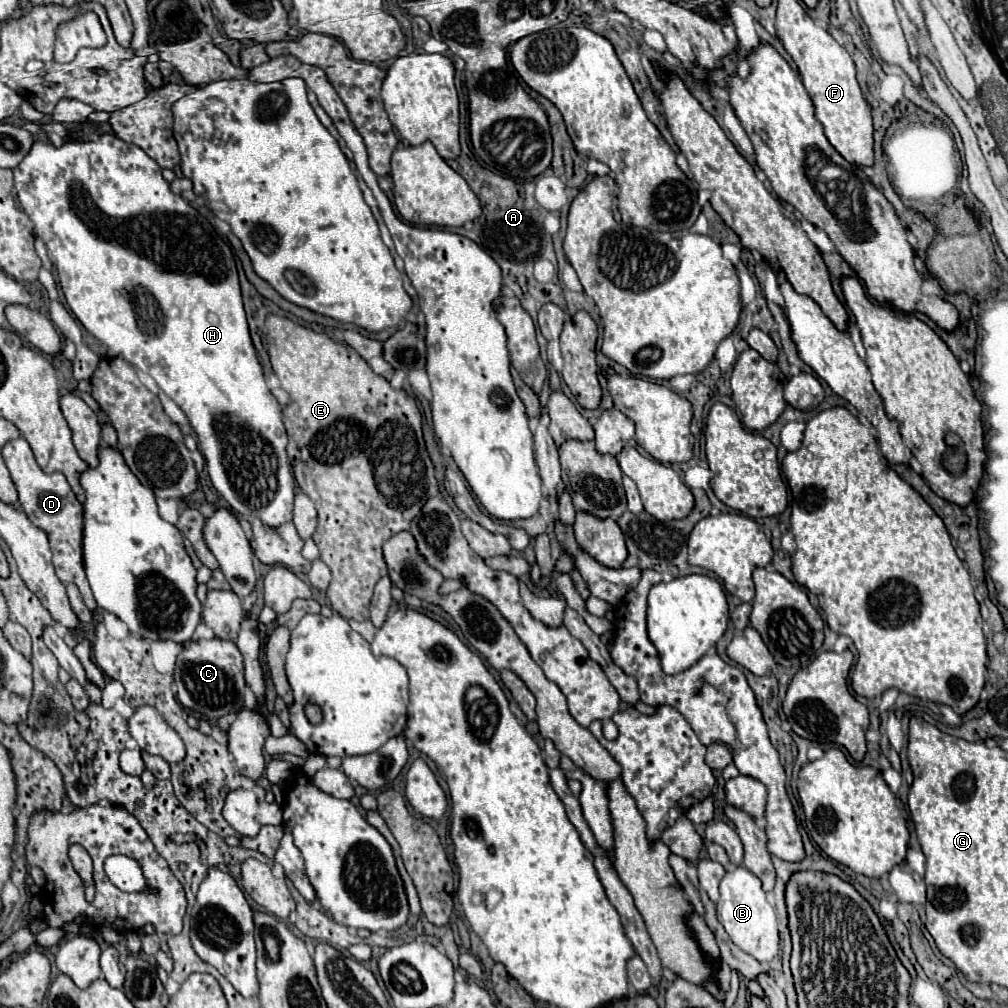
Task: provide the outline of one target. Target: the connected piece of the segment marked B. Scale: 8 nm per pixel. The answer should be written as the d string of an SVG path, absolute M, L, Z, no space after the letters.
M738 866L734 870L728 870L726 876L722 878L720 900L718 900L718 920L724 926L730 940L746 954L754 956L760 962L770 962L772 958L776 958L780 950L776 910L772 904L768 904L768 898L762 890L762 882L748 868Z

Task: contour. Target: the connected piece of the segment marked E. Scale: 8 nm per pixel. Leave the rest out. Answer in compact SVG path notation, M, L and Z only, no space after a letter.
M270 314L272 318L266 316L266 328L268 328L268 354L270 362L272 362L272 370L280 380L280 386L290 394L290 404L282 410L282 422L286 426L288 432L288 458L292 460L292 468L294 468L294 476L296 482L300 486L300 490L316 504L318 510L318 528L314 534L314 542L316 546L320 546L320 558L322 562L332 570L332 582L326 590L332 608L346 620L354 618L358 622L368 620L368 606L370 606L370 598L374 594L374 586L376 582L386 576L388 568L386 562L382 558L382 544L392 536L398 534L402 530L408 530L408 524L412 522L412 518L420 512L420 508L424 506L424 502L432 496L438 496L438 482L434 478L434 466L430 462L430 456L426 452L424 446L424 438L422 438L422 418L420 418L420 410L414 402L412 396L408 396L404 390L394 390L386 378L378 376L372 372L372 368L368 366L368 362L358 356L358 352L348 350L348 346L330 340L326 334L322 332L314 332L310 328L304 328L300 324L296 324L290 318L280 318L276 314Z

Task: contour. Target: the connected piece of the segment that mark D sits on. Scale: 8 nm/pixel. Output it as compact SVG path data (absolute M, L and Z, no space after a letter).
M22 436L8 442L2 448L2 458L4 458L4 462L10 470L10 476L16 484L22 510L26 512L26 516L30 518L30 522L36 528L46 532L46 536L50 540L52 564L56 568L56 576L64 584L74 582L84 596L84 604L94 614L96 612L96 600L92 596L90 584L88 584L86 574L84 574L84 564L82 564L82 514L84 514L82 504L76 500L76 494L72 492L72 488L66 482L62 472L60 474L44 474L40 470L40 466L34 460L34 454L30 450L30 444Z

